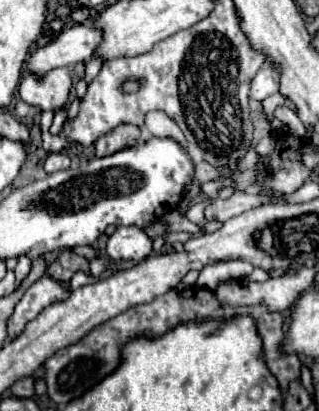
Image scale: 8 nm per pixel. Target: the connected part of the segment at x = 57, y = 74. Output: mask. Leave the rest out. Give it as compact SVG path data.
M65 67L49 71L43 79L33 75L25 75L19 83L19 97L37 109L43 111L59 111L67 105L71 89L71 73Z

